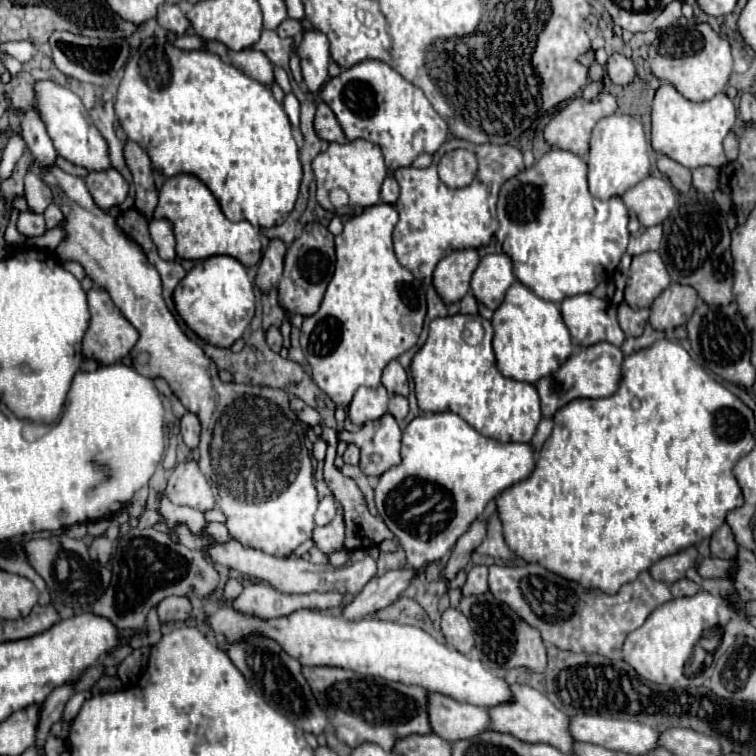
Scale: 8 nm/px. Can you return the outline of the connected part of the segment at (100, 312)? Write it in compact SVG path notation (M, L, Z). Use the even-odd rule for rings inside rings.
M101 288L89 290L87 300L89 300L91 324L89 324L85 338L83 338L83 354L85 354L85 358L97 360L99 364L115 364L117 360L125 358L133 350L135 342L139 340L139 332L135 330L135 326L131 326L131 322L127 322L127 318L111 302L111 298L105 290L101 290Z

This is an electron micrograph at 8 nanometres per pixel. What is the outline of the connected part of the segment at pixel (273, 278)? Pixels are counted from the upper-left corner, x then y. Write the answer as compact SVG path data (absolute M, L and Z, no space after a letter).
M271 240L269 248L265 250L257 276L255 276L255 284L259 286L261 292L269 292L273 286L279 284L281 274L283 274L283 258L285 258L285 244L281 240Z

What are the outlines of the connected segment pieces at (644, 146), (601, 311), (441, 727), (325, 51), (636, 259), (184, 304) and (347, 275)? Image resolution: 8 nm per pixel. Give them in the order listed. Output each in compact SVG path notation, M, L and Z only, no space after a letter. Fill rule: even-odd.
M613 114L597 122L591 136L589 150L589 190L599 200L609 200L613 196L623 196L625 190L639 184L649 176L649 144L639 120L627 114Z
M577 294L561 302L561 314L577 346L593 346L595 342L621 346L625 340L617 322L617 306L609 300L593 294Z
M431 694L429 720L433 732L451 744L491 730L487 708L455 702L453 698L447 698L443 694Z
M305 30L301 42L297 44L297 56L301 62L303 80L309 92L317 94L327 82L327 66L329 66L329 40L319 30Z
M657 252L633 256L629 280L625 286L625 302L633 308L647 308L669 286L669 272Z
M211 256L199 262L187 272L183 282L179 282L173 300L187 326L209 344L221 348L229 348L237 338L241 338L255 314L253 282L247 276L247 268L231 256Z
M383 202L345 222L345 230L335 236L337 262L321 308L313 316L307 316L301 326L301 348L311 366L313 382L339 406L349 406L351 396L359 386L377 388L387 362L407 352L417 342L423 328L423 318L427 312L425 288L421 282L415 282L409 270L399 266L395 252L391 250L391 234L395 224L395 208Z

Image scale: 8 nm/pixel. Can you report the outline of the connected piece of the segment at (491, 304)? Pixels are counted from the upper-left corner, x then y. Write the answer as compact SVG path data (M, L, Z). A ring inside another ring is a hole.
M487 254L473 272L471 292L481 304L495 310L503 302L505 292L513 282L515 276L511 258L507 254Z

